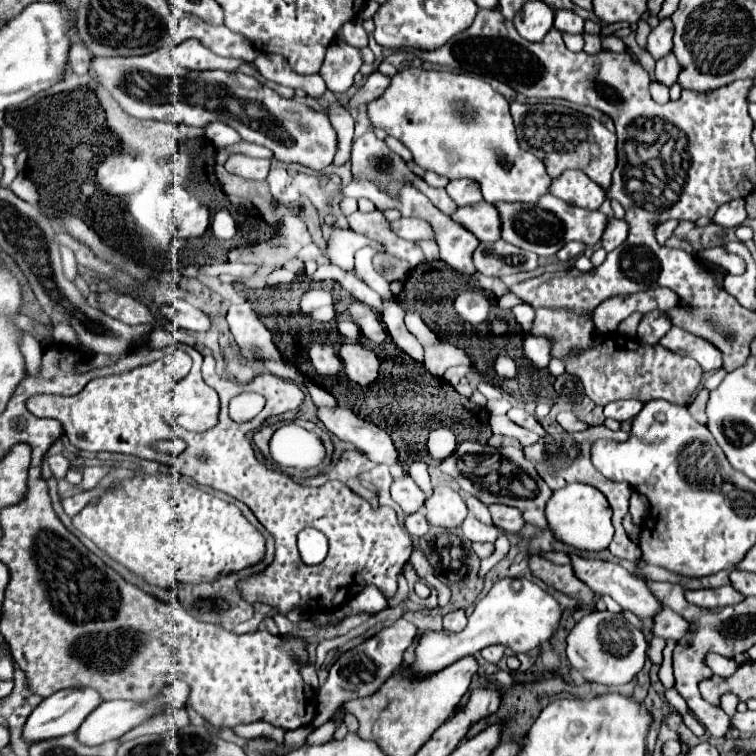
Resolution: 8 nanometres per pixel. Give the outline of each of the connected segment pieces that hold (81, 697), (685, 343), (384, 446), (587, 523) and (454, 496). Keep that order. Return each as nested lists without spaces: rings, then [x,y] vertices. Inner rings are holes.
[[[64,689],[64,691],[56,691],[54,695],[46,697],[28,717],[24,729],[22,729],[22,739],[26,743],[36,743],[36,741],[48,741],[52,737],[64,737],[68,733],[74,733],[82,721],[102,703],[100,695],[94,689]]]
[[[676,325],[660,339],[660,343],[664,347],[668,347],[670,351],[696,359],[706,373],[722,367],[722,357],[720,357],[720,351],[716,349],[716,345],[712,345],[710,341],[704,341],[702,337],[696,337]]]
[[[346,407],[336,409],[318,409],[318,417],[328,431],[332,431],[338,439],[356,445],[364,451],[374,463],[394,465],[400,457],[398,447],[394,445],[392,437],[378,429],[376,425],[360,419]]]
[[[570,483],[560,491],[554,491],[546,505],[546,519],[554,535],[584,551],[602,551],[612,543],[614,537],[614,525],[612,525],[612,507],[608,505],[608,499],[590,485],[584,483]]]
[[[436,487],[434,495],[426,499],[424,509],[430,525],[438,525],[446,529],[460,527],[468,515],[468,507],[464,499],[460,497],[460,493],[456,493],[450,487]]]

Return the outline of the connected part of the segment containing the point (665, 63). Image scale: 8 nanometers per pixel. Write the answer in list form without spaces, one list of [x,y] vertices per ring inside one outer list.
[[[668,53],[668,57],[662,57],[656,63],[656,81],[666,87],[672,87],[676,79],[678,79],[678,61],[674,53]]]

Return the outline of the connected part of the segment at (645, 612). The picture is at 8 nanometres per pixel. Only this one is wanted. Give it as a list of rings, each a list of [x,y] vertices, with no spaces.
[[[568,553],[572,569],[576,573],[576,577],[580,581],[584,581],[594,593],[598,595],[610,595],[618,605],[622,605],[624,609],[630,609],[632,613],[636,613],[638,617],[646,617],[652,621],[652,617],[656,617],[656,613],[662,609],[660,601],[656,601],[656,597],[652,597],[652,589],[648,589],[648,583],[640,577],[634,577],[632,573],[628,573],[622,565],[614,563],[614,561],[602,561],[602,559],[590,559],[590,557],[580,557],[576,553]]]

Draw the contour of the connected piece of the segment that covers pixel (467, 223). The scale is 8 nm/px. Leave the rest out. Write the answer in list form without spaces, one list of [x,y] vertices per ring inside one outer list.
[[[488,201],[458,207],[452,219],[462,223],[466,229],[470,229],[480,241],[494,243],[502,239],[500,237],[500,213],[496,213],[496,207]]]

